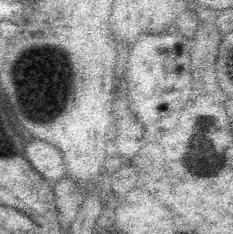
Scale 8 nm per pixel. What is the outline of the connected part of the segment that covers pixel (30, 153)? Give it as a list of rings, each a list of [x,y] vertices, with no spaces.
[[[42,140],[32,141],[26,145],[24,158],[32,164],[32,168],[51,183],[60,181],[66,176],[64,158],[56,146]]]

